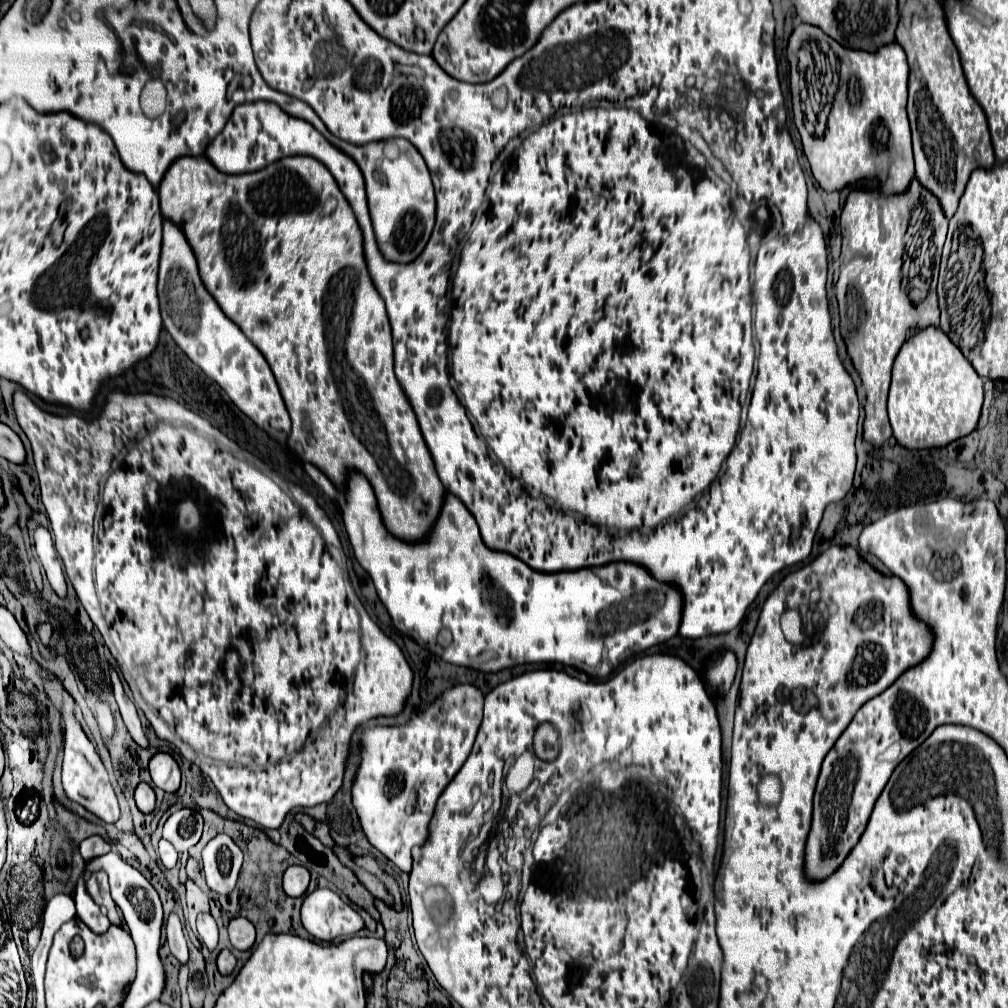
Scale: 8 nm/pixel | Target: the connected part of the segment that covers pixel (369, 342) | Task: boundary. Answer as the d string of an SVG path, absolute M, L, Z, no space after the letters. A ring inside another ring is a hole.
M189 156L189 158L175 160L171 164L171 168L167 170L167 174L159 186L159 202L161 202L163 216L171 218L171 222L183 226L183 232L195 252L201 280L203 280L205 288L209 290L209 294L217 300L221 310L243 330L243 334L263 352L265 360L269 362L269 366L277 378L279 390L283 394L283 400L287 404L287 410L291 414L291 420L293 420L293 432L287 440L287 446L293 452L297 452L303 460L321 468L339 490L345 490L345 472L349 472L349 470L363 472L375 490L379 510L383 514L387 530L391 530L397 538L407 540L407 542L423 540L439 516L439 510L441 510L443 498L445 498L445 488L435 472L431 454L427 452L415 412L395 378L391 326L389 326L389 318L385 312L385 302L383 302L381 294L377 292L377 288L369 276L369 270L367 270L361 228L355 220L355 214L353 214L347 198L341 194L337 182L329 174L329 170L319 160L315 160L311 156L289 156L289 158L281 158L281 160L265 166L263 170L257 170L251 174L223 174L213 164L209 164L209 160L205 156ZM329 194L331 194L331 198L337 200L337 208L331 214L323 214L323 204L329 198Z

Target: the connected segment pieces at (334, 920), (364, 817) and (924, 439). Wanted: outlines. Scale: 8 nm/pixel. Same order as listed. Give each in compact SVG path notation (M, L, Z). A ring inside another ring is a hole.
M317 888L303 900L301 920L305 930L317 940L331 942L337 936L357 934L365 924L361 916L329 888Z
M459 684L445 690L421 716L403 726L367 728L363 734L363 760L353 784L353 804L369 842L399 870L411 872L411 848L427 838L427 824L435 802L467 760L483 718L483 694ZM417 794L413 806L409 796Z
M925 328L899 350L891 375L887 411L895 440L909 450L943 448L977 428L983 382L941 328Z

